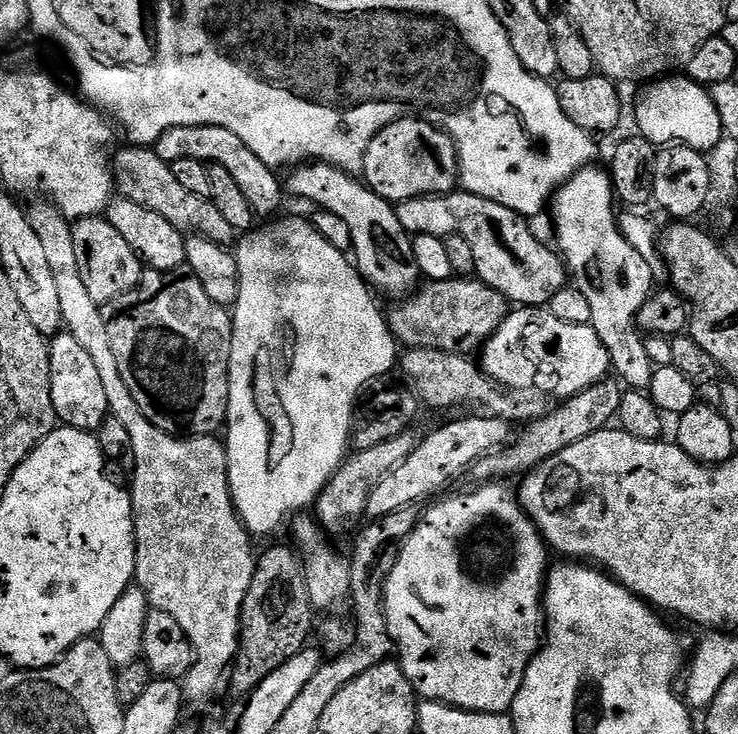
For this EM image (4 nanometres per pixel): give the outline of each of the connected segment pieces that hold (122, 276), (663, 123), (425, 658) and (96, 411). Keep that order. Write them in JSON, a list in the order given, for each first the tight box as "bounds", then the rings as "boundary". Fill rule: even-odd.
[{"bounds":[72,216,142,306],"boundary":[[[91,216],[72,224],[74,234],[74,251],[78,258],[78,270],[82,274],[82,283],[86,286],[90,298],[101,306],[107,306],[119,296],[127,297],[140,284],[142,265],[122,239],[122,234],[110,226],[106,218]]]},{"bounds":[636,76,722,153],"boundary":[[[667,76],[647,83],[636,100],[636,124],[639,135],[657,147],[684,144],[696,152],[710,153],[722,140],[721,118],[711,93],[687,76]]]},{"bounds":[384,482,550,714],"boundary":[[[488,482],[477,490],[473,496],[456,496],[453,500],[444,500],[436,504],[428,513],[419,517],[416,529],[409,534],[400,548],[400,556],[394,562],[394,570],[390,570],[390,578],[384,587],[384,613],[388,629],[392,635],[395,651],[400,652],[398,663],[412,683],[417,697],[437,704],[450,704],[453,708],[461,708],[467,712],[485,712],[486,714],[504,714],[511,709],[514,698],[524,681],[530,662],[536,657],[545,631],[542,597],[544,581],[550,567],[550,549],[541,536],[536,523],[528,517],[527,512],[519,506],[504,508],[504,487],[500,482]]]},{"bounds":[48,330,110,434],"boundary":[[[66,330],[51,337],[48,353],[50,354],[50,398],[54,398],[54,414],[57,421],[66,428],[77,428],[93,434],[99,433],[100,427],[104,425],[105,420],[109,419],[110,413],[106,402],[106,390],[102,387],[102,378],[98,375],[98,369],[94,367],[90,354],[86,354],[82,345]]]}]

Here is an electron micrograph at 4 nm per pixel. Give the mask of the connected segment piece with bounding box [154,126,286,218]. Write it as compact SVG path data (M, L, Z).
M174 126L157 138L154 151L158 154L158 158L162 158L162 162L171 165L182 158L190 158L200 160L206 165L222 166L222 170L229 172L234 182L238 182L242 194L246 194L246 202L250 202L252 211L257 217L272 218L279 213L276 211L280 208L280 199L286 196L282 180L276 177L279 175L270 166L266 166L266 162L262 162L258 154L254 154L254 150L250 150L250 146L246 146L246 142L238 138L238 134L222 126Z

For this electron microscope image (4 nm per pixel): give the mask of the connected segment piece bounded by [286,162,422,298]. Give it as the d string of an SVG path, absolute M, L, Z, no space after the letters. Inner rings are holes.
M305 162L293 167L291 172L292 177L286 180L286 188L291 195L293 192L298 199L309 200L310 203L317 204L315 206L317 209L338 214L338 218L342 218L346 226L350 226L354 263L360 275L377 293L385 292L386 295L392 296L391 298L403 298L416 291L422 277L418 270L418 262L414 262L412 236L404 229L402 222L398 222L398 214L389 201L374 194L372 189L355 175L343 172L340 168L333 167L332 164Z

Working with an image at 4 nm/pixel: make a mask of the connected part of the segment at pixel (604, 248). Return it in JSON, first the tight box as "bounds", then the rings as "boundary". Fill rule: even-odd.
{"bounds":[550,166,654,390],"boundary":[[[589,166],[583,172],[573,176],[550,201],[550,213],[552,212],[552,220],[556,223],[556,240],[560,243],[558,252],[569,273],[574,277],[574,286],[582,290],[582,294],[586,294],[586,299],[590,302],[592,329],[596,331],[598,338],[602,338],[610,354],[611,371],[629,389],[646,390],[652,381],[654,365],[647,352],[645,337],[637,329],[636,315],[654,291],[654,285],[652,285],[654,273],[646,260],[626,242],[626,238],[619,232],[618,201],[614,195],[611,175],[605,169],[603,172],[596,167]]]}

